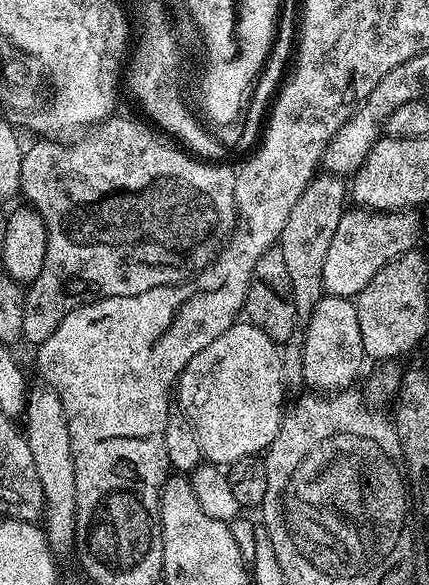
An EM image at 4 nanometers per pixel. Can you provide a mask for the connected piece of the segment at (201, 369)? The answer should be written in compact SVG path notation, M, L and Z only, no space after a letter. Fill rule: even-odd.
M241 319L223 331L215 343L207 343L207 347L203 347L203 351L199 351L199 355L195 355L195 359L191 359L191 363L187 363L181 372L175 386L175 397L181 400L184 420L188 421L195 435L199 435L201 456L206 462L228 467L244 457L264 454L275 439L287 405L283 353L277 349L280 349L278 342L272 341L257 325Z

